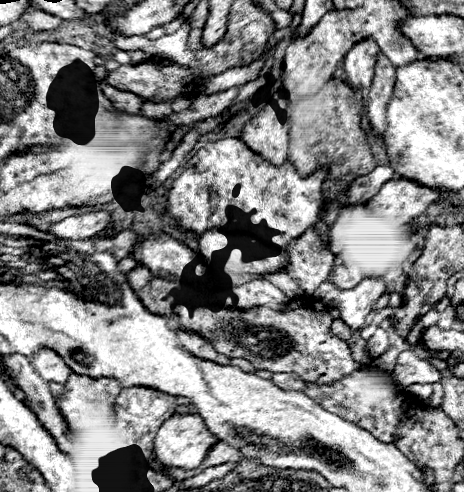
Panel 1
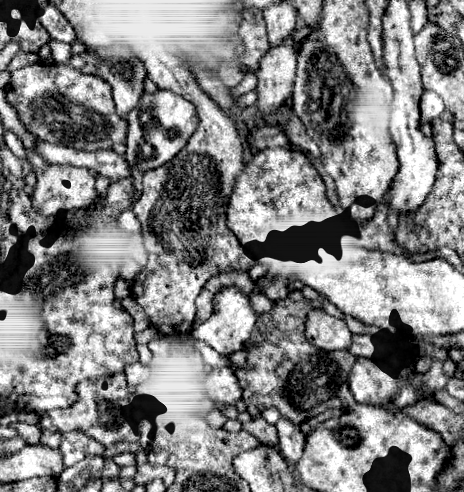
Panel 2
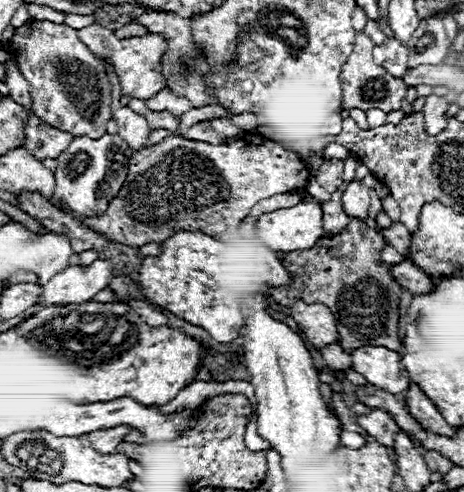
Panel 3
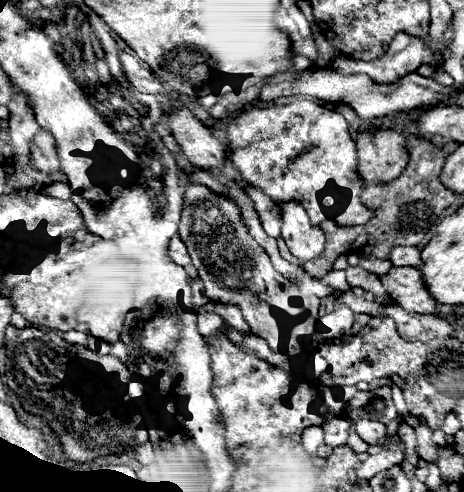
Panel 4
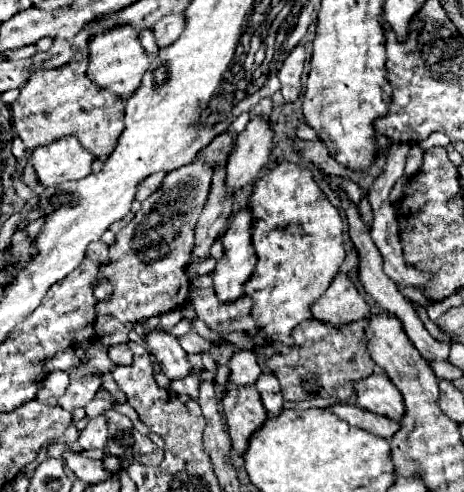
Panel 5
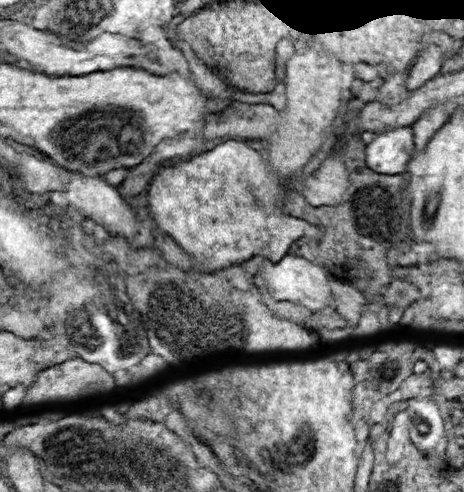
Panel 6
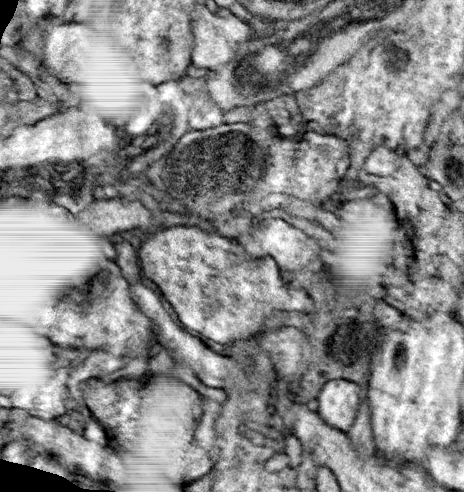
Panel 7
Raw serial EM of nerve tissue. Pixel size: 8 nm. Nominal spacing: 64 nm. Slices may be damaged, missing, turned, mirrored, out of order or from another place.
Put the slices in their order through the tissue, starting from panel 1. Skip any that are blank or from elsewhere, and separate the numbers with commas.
1, 5, 4, 7, 6, 3, 2

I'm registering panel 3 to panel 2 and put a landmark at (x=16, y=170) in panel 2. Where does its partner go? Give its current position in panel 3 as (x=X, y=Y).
(x=120, y=18)

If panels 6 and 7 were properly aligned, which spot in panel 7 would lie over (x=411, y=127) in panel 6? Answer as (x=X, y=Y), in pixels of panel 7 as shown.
(x=346, y=430)

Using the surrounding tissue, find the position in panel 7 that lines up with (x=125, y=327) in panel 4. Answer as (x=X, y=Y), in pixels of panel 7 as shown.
(x=244, y=41)

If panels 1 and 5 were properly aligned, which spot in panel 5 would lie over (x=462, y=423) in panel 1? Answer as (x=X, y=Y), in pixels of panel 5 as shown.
(x=11, y=414)

